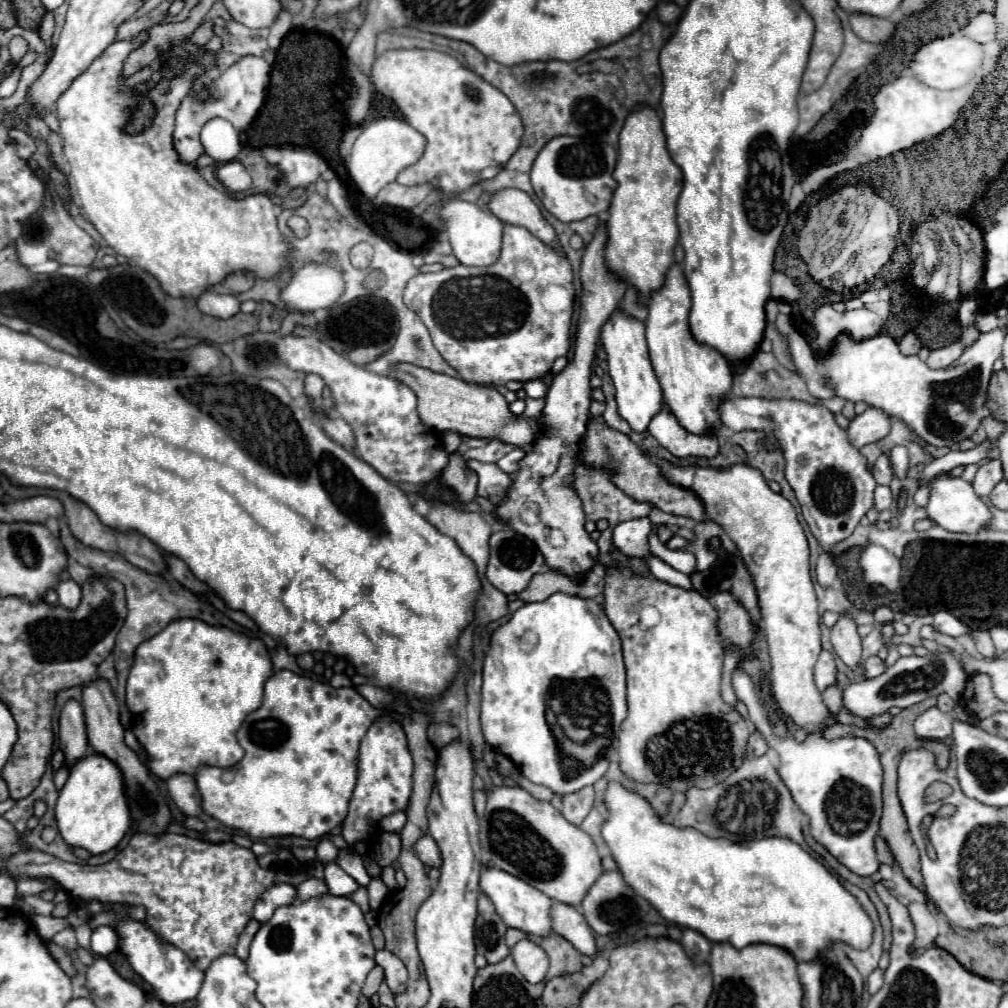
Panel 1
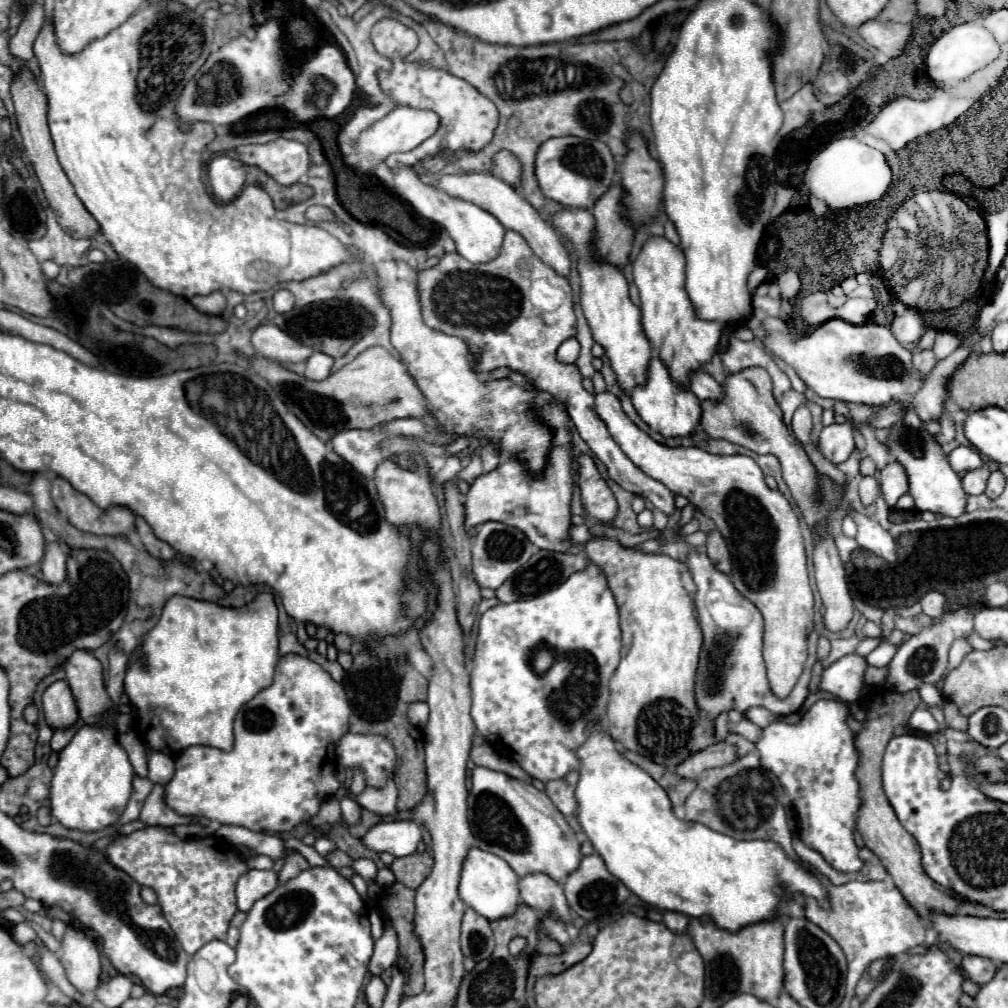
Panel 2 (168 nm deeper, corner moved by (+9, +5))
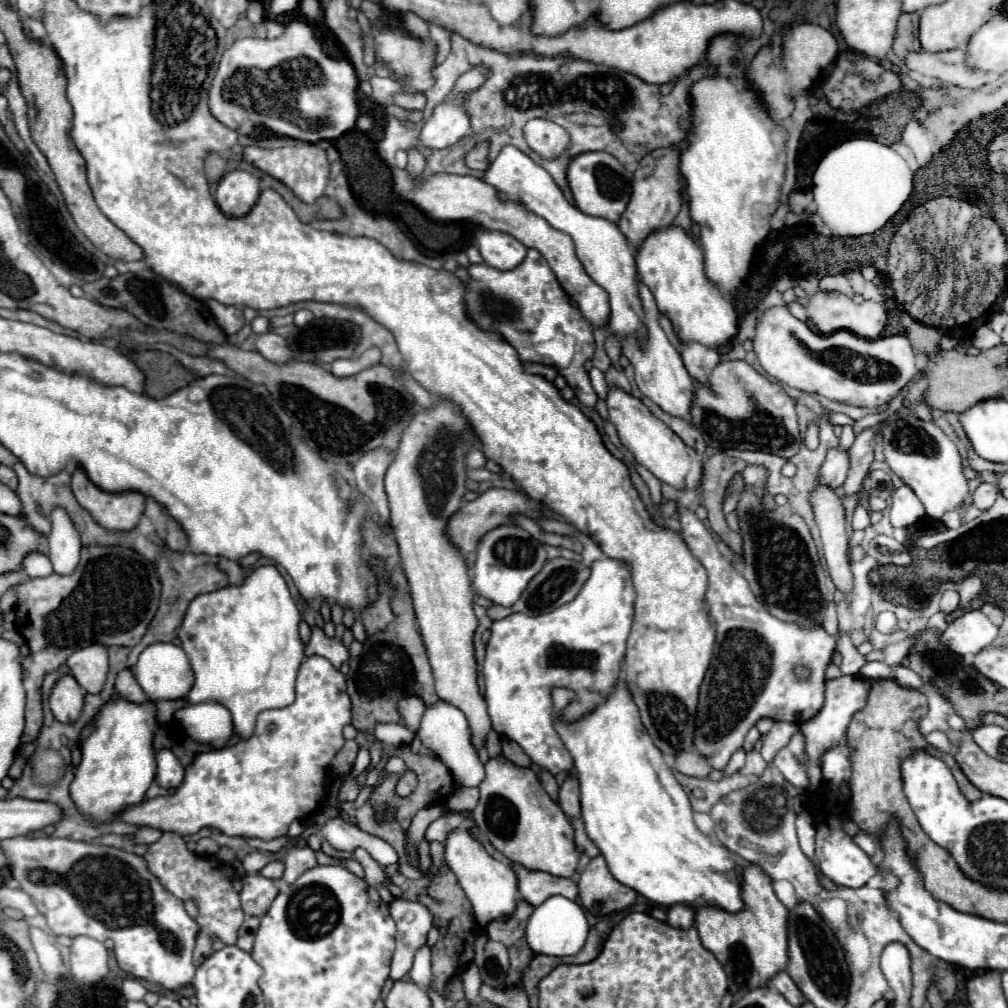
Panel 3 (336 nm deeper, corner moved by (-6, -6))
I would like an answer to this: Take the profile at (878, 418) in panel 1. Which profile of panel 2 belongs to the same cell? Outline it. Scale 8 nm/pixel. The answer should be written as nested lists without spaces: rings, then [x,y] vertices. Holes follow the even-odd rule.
[[[844,422],[844,424],[824,426],[822,432],[820,432],[818,450],[832,464],[844,462],[856,450],[854,436],[852,436],[852,424]]]

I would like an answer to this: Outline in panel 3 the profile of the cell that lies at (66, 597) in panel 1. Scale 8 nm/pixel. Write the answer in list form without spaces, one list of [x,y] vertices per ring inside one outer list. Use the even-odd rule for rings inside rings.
[[[55,509],[51,513],[51,533],[47,535],[47,543],[55,573],[71,575],[75,571],[75,565],[79,565],[81,541],[65,509]]]

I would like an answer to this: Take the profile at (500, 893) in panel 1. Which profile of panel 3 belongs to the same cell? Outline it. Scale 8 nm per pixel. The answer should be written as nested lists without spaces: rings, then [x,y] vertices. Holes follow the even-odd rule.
[[[457,829],[447,837],[445,861],[449,863],[449,869],[457,875],[459,885],[463,887],[479,921],[479,927],[487,927],[491,921],[505,921],[511,917],[511,913],[515,913],[515,905],[519,901],[515,869],[509,863],[493,859],[483,849],[483,845],[477,843],[465,829]]]

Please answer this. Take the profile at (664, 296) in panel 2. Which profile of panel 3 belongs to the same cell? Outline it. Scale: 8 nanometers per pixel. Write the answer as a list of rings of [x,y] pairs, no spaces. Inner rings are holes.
[[[667,227],[651,233],[637,251],[635,261],[641,283],[651,289],[659,311],[671,321],[681,343],[695,341],[709,349],[719,349],[737,335],[739,315],[733,301],[707,281],[703,271],[703,251],[683,229]]]

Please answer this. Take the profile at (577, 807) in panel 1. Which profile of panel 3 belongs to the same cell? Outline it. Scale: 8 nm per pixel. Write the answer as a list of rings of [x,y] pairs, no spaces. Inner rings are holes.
[[[569,775],[565,783],[559,789],[559,799],[557,803],[565,811],[569,819],[579,819],[581,817],[581,801],[579,801],[579,779],[575,775]]]

